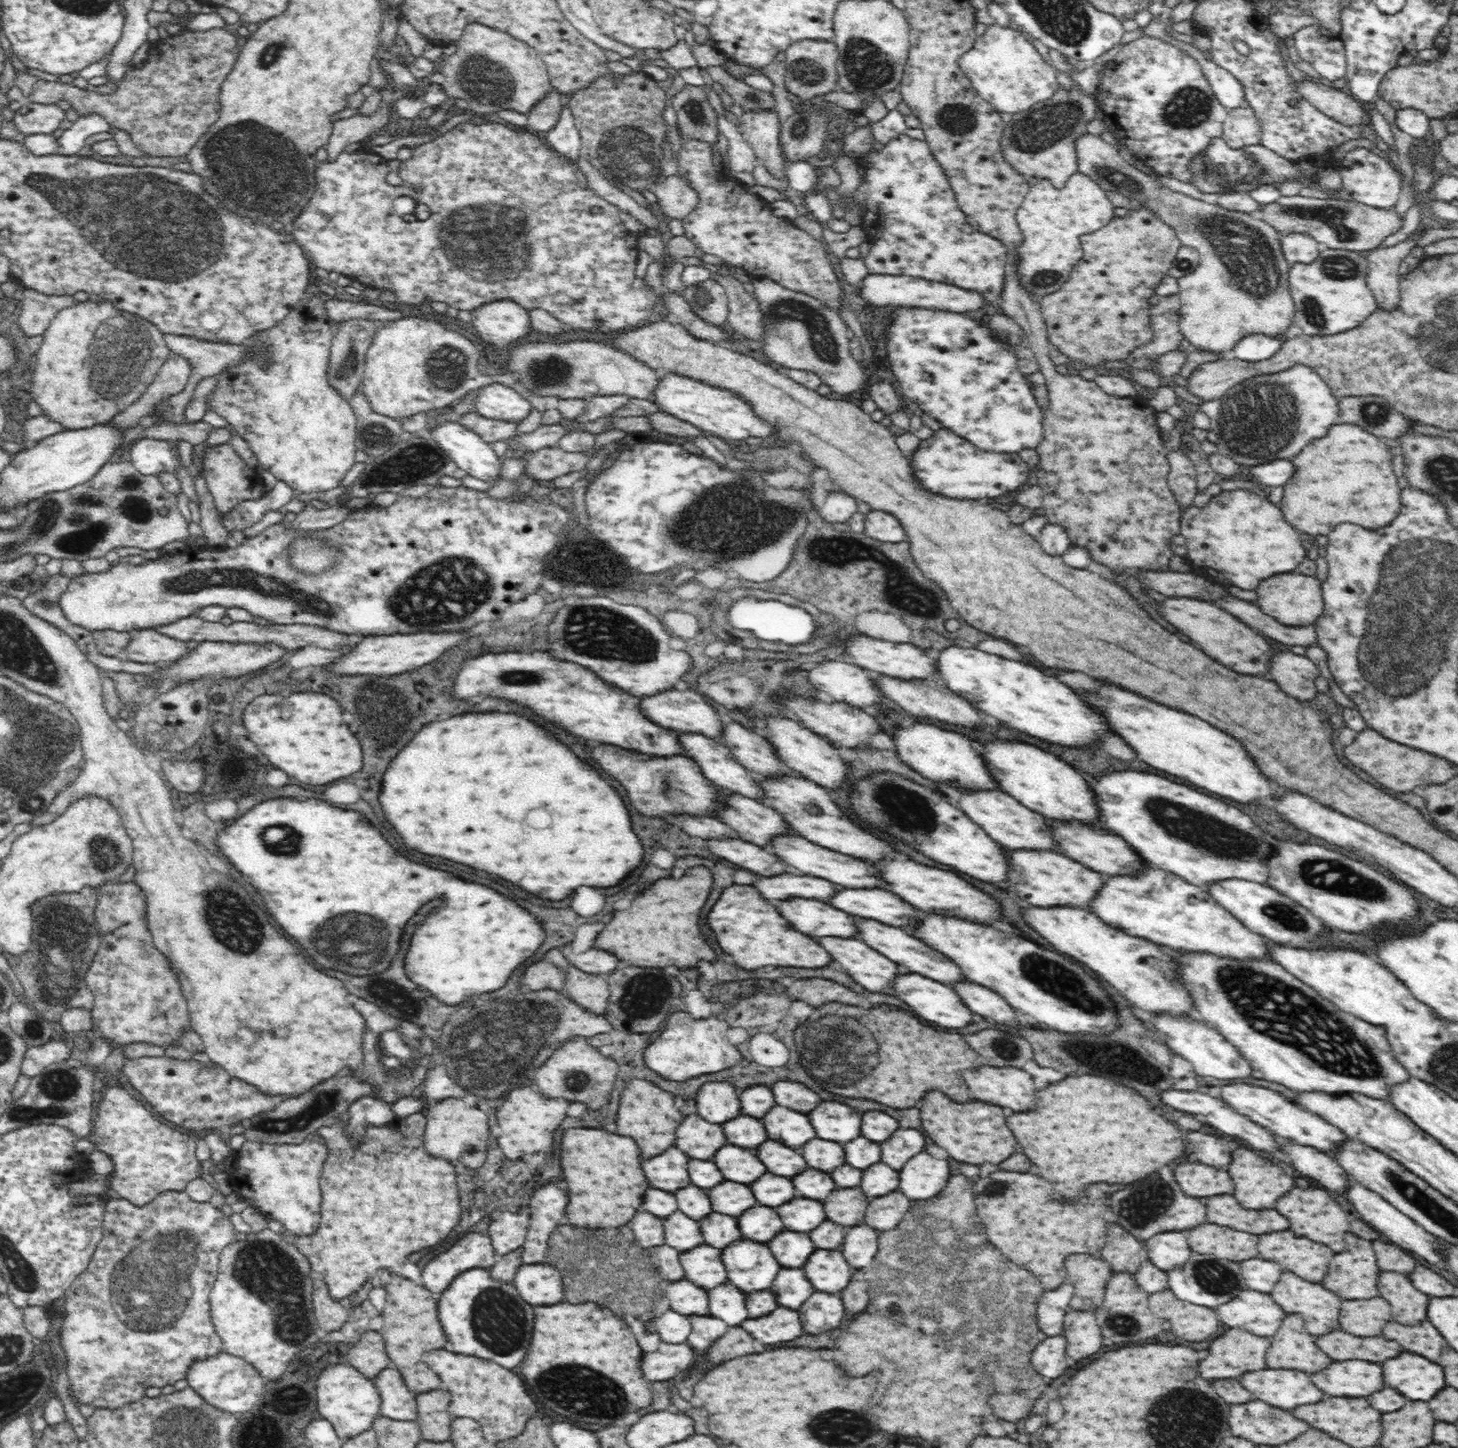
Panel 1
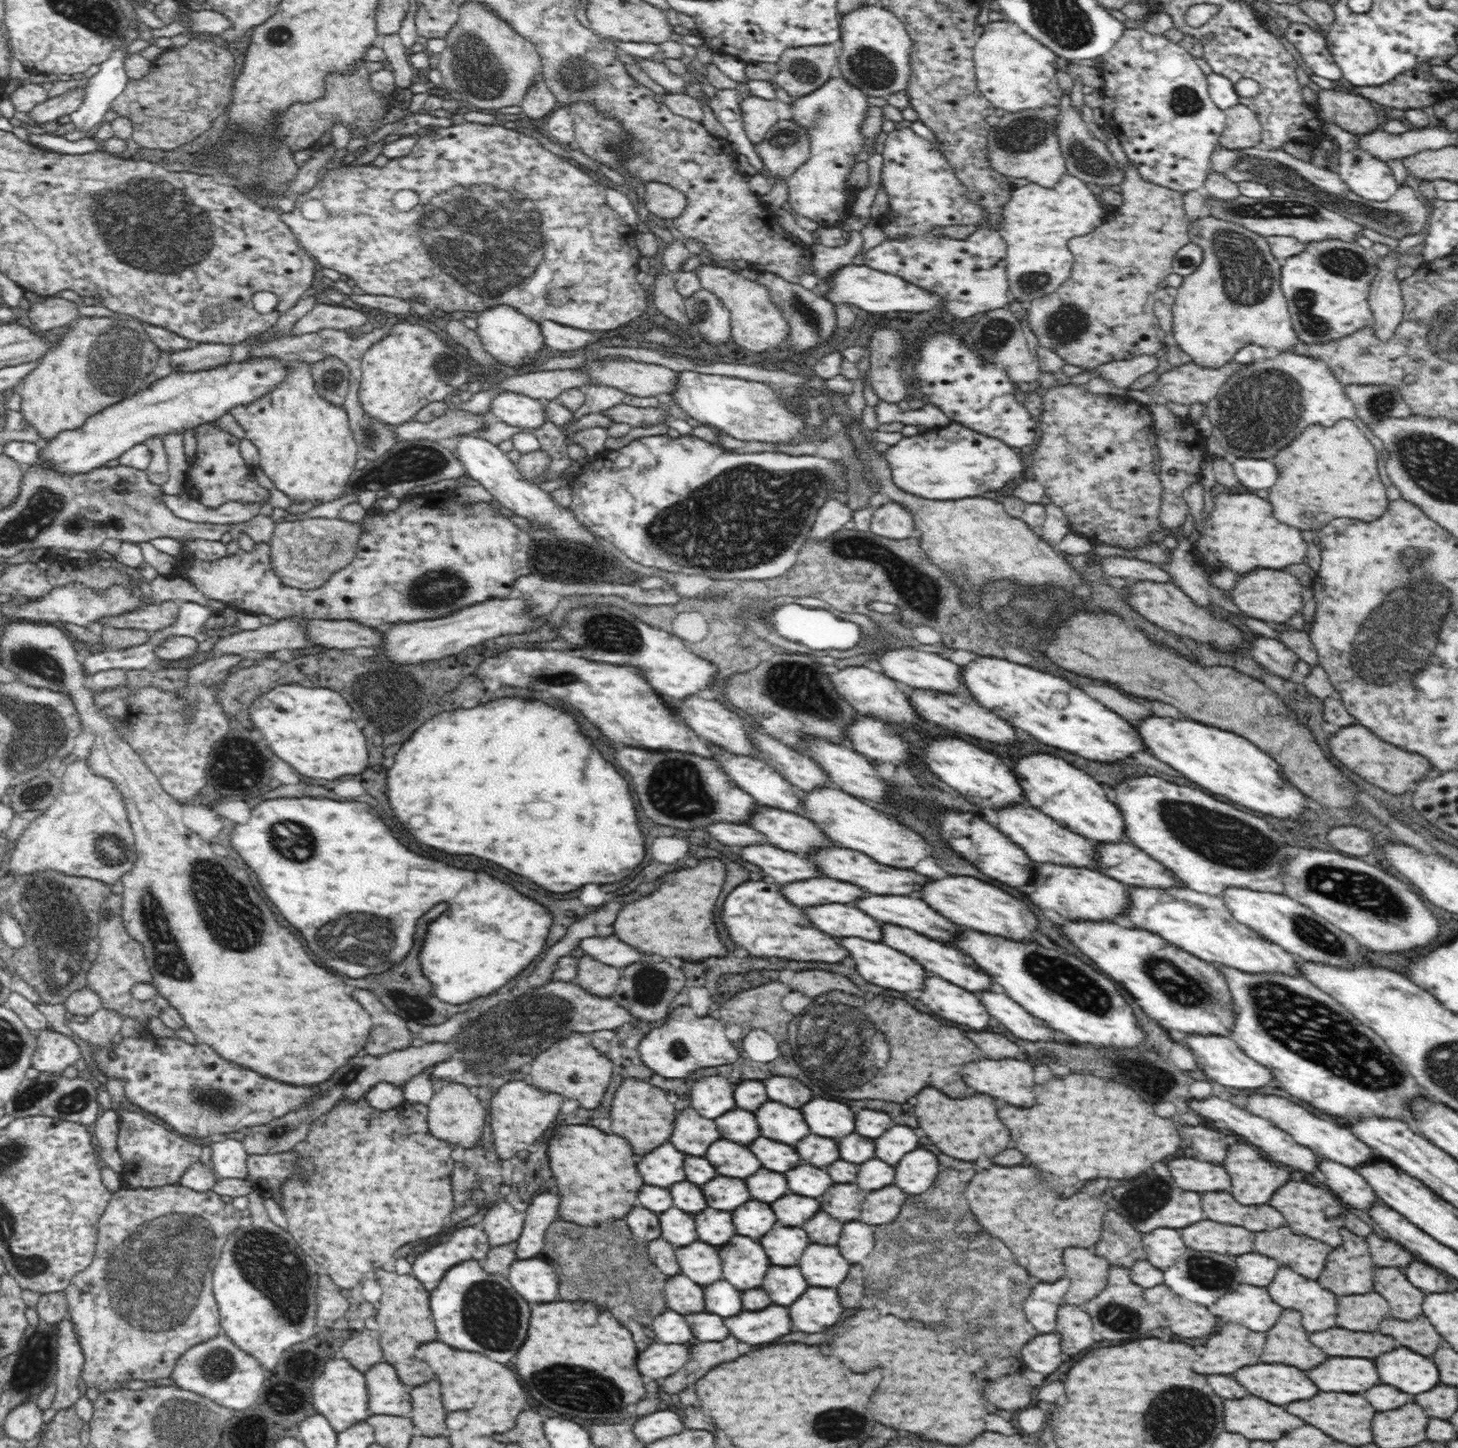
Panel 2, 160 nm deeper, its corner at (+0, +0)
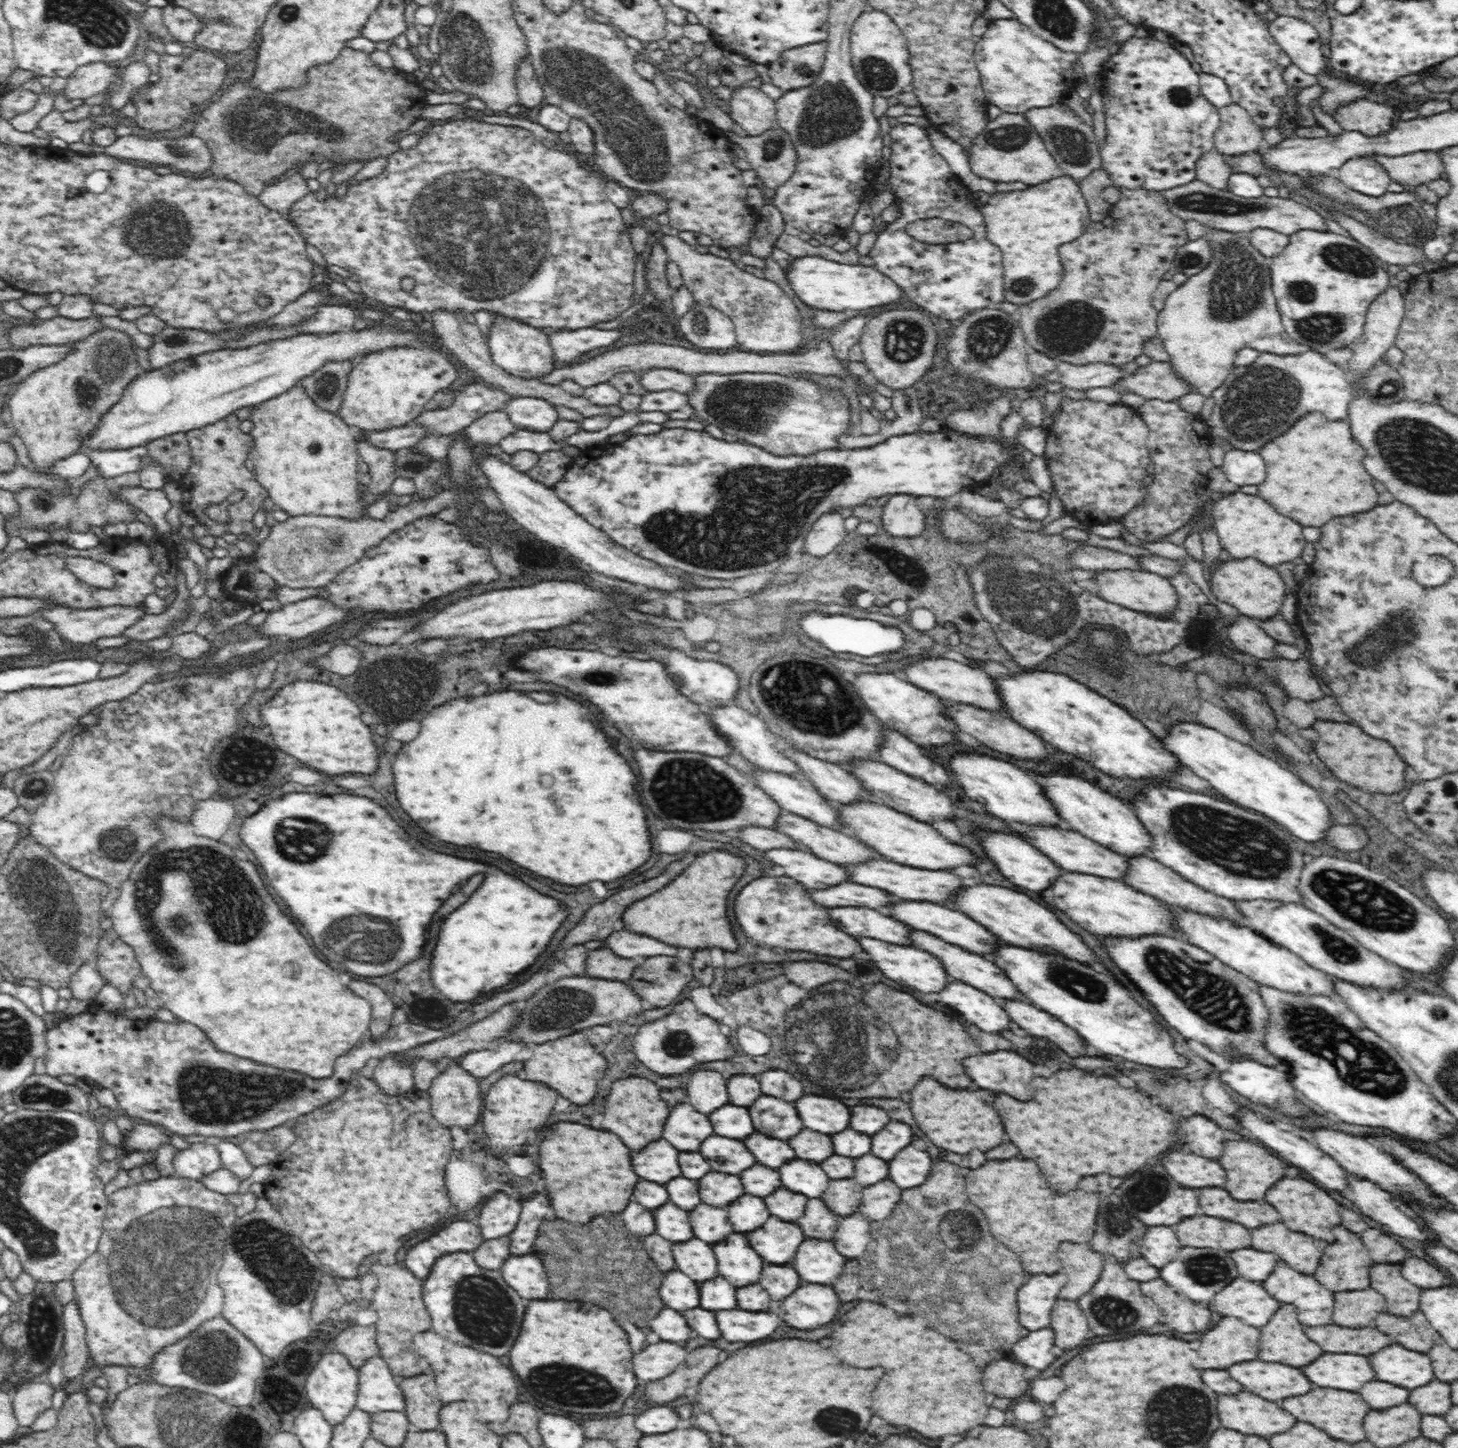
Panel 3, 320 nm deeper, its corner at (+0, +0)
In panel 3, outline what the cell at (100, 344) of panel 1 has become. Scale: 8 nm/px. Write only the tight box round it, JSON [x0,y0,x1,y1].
[3,328,143,474]

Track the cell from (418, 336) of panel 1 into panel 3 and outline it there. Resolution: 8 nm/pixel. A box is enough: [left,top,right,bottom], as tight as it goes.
[338,347,456,432]

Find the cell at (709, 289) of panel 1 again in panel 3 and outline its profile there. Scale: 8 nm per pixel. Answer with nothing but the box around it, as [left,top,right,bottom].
[678,302,736,352]

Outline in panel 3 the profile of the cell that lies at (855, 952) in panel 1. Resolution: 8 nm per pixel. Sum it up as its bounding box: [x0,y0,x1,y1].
[860,938,948,994]

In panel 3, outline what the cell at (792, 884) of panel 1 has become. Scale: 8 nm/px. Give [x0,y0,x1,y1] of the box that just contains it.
[810,882,894,908]

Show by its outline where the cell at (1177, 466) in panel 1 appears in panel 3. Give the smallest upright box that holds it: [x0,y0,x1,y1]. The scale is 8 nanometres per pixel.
[1118,399,1213,542]

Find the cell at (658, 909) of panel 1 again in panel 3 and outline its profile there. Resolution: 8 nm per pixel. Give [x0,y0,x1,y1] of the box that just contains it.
[624,850,746,950]

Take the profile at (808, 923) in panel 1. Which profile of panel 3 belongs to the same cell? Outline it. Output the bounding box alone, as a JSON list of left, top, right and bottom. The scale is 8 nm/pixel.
[828,906,910,946]

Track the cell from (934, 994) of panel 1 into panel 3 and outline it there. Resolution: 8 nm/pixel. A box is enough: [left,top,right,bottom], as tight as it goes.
[940,982,1010,1032]

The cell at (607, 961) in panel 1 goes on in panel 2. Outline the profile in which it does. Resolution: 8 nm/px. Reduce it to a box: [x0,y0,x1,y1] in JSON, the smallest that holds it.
[579,936,646,968]

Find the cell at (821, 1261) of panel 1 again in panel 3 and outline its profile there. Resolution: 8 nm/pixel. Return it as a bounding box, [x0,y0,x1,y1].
[794,1238,846,1284]

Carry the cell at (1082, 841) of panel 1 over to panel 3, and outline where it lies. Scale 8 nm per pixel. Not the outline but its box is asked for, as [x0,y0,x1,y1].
[1122,856,1247,926]

